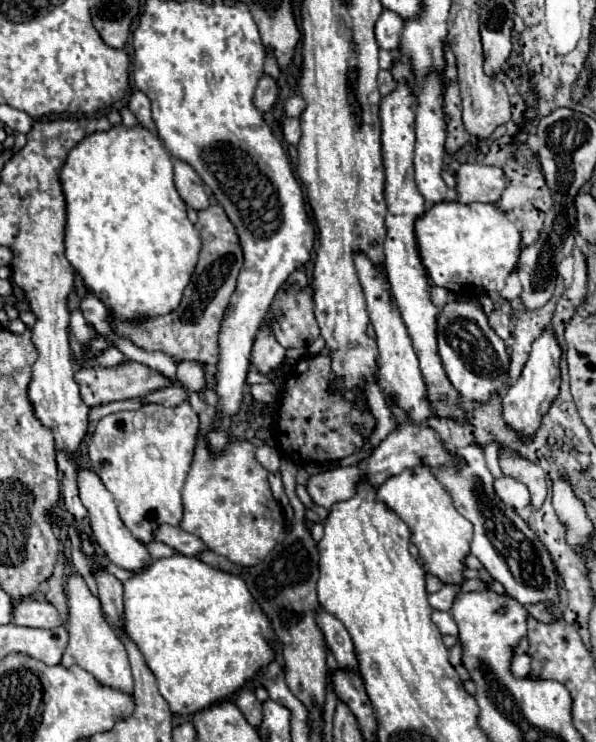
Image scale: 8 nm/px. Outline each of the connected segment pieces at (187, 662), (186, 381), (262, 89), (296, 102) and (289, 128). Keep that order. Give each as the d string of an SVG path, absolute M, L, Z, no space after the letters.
M177 554L171 558L155 560L147 570L123 582L123 586L125 610L119 630L125 638L137 644L149 670L157 678L159 694L167 700L175 716L195 714L231 696L233 692L243 688L259 668L273 660L269 640L275 640L275 634L271 630L271 624L251 598L245 582L231 572L217 570L201 562L199 558Z
M181 362L177 366L177 380L187 386L189 390L201 392L205 388L205 378L203 378L203 364L199 362Z
M263 74L255 90L255 98L253 98L255 106L261 112L267 112L275 104L275 98L277 98L277 82L269 74Z
M291 96L287 102L285 102L285 114L287 116L299 116L303 110L303 100L299 96Z
M285 118L283 120L283 138L289 144L297 144L301 136L301 128L299 128L299 120L297 118Z

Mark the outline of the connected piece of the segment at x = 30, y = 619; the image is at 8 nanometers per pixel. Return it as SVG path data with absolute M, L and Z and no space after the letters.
M21 600L13 604L13 624L31 628L55 628L61 626L63 620L59 612L47 602Z

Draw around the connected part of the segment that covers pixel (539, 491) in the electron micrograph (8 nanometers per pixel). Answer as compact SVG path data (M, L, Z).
M499 448L499 466L503 474L515 478L517 482L525 484L531 494L531 508L541 508L547 496L547 484L545 484L545 472L539 464L533 464L519 452L513 452L509 448Z

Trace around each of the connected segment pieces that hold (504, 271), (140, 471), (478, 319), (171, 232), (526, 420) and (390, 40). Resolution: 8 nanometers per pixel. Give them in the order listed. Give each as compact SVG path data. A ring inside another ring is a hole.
M439 202L415 220L415 240L431 286L443 286L459 296L501 292L521 252L519 228L493 204Z
M183 402L175 408L139 408L131 412L111 414L103 418L103 422L99 422L95 434L89 438L87 450L93 462L93 470L103 480L107 490L113 494L123 524L137 540L149 542L153 528L157 528L159 524L171 526L179 524L183 516L181 490L193 462L197 434L199 434L199 416L189 406L189 402Z
M467 298L447 302L437 316L437 348L449 382L473 402L485 402L505 384L505 344L487 324L485 312Z
M143 124L127 128L111 126L77 142L61 168L61 186L67 200L65 256L81 274L101 302L119 318L143 318L167 314L179 306L179 298L195 270L201 250L197 228L187 220L185 202L179 198L173 182L173 162L163 142Z
M545 330L531 348L531 356L521 372L521 378L515 386L507 390L507 394L501 398L503 400L503 416L507 424L521 432L521 434L533 434L539 428L539 418L547 412L547 406L551 404L551 398L559 392L559 356L561 348L551 338L551 330Z
M383 10L375 24L375 38L379 48L393 52L401 42L401 30L403 30L403 20L399 18L399 14Z

